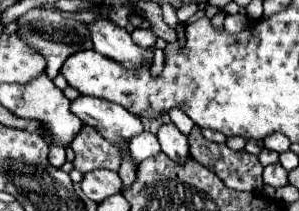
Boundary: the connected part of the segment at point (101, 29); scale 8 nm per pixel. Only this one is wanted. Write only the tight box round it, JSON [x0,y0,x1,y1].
[87,19,167,67]

